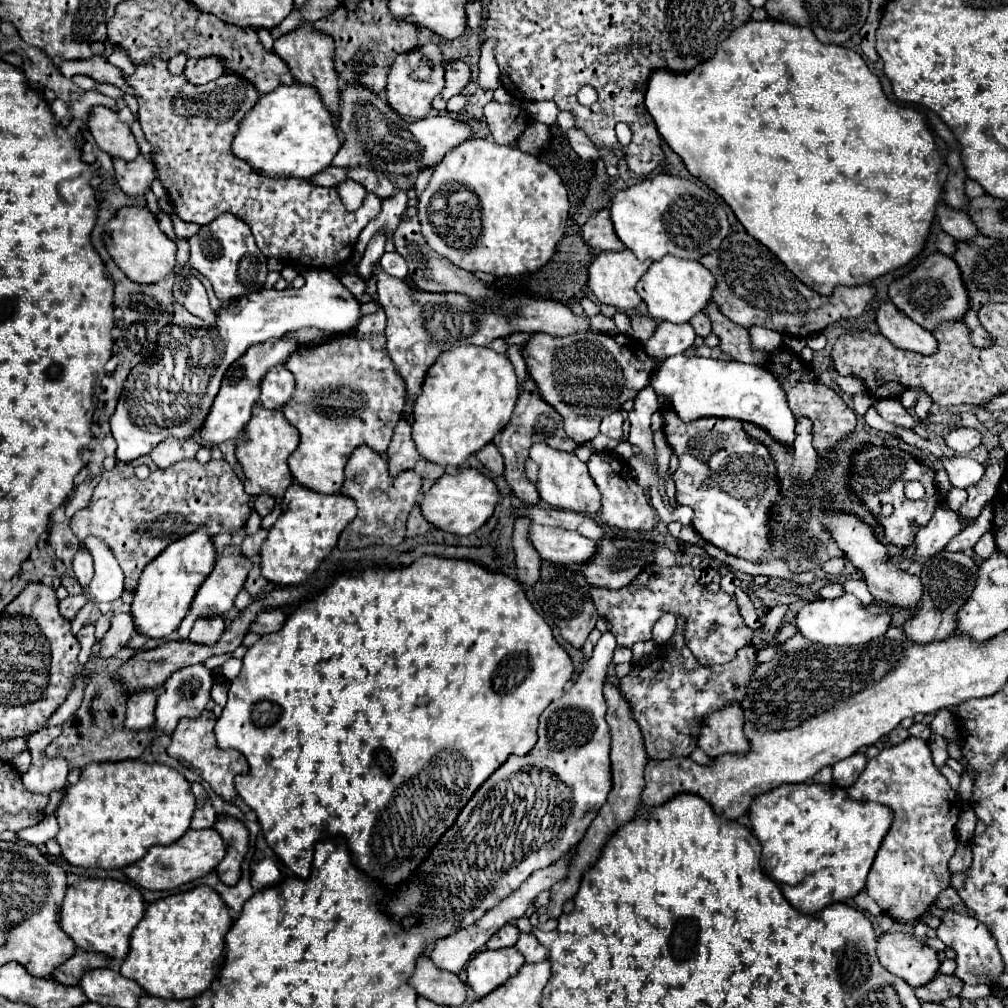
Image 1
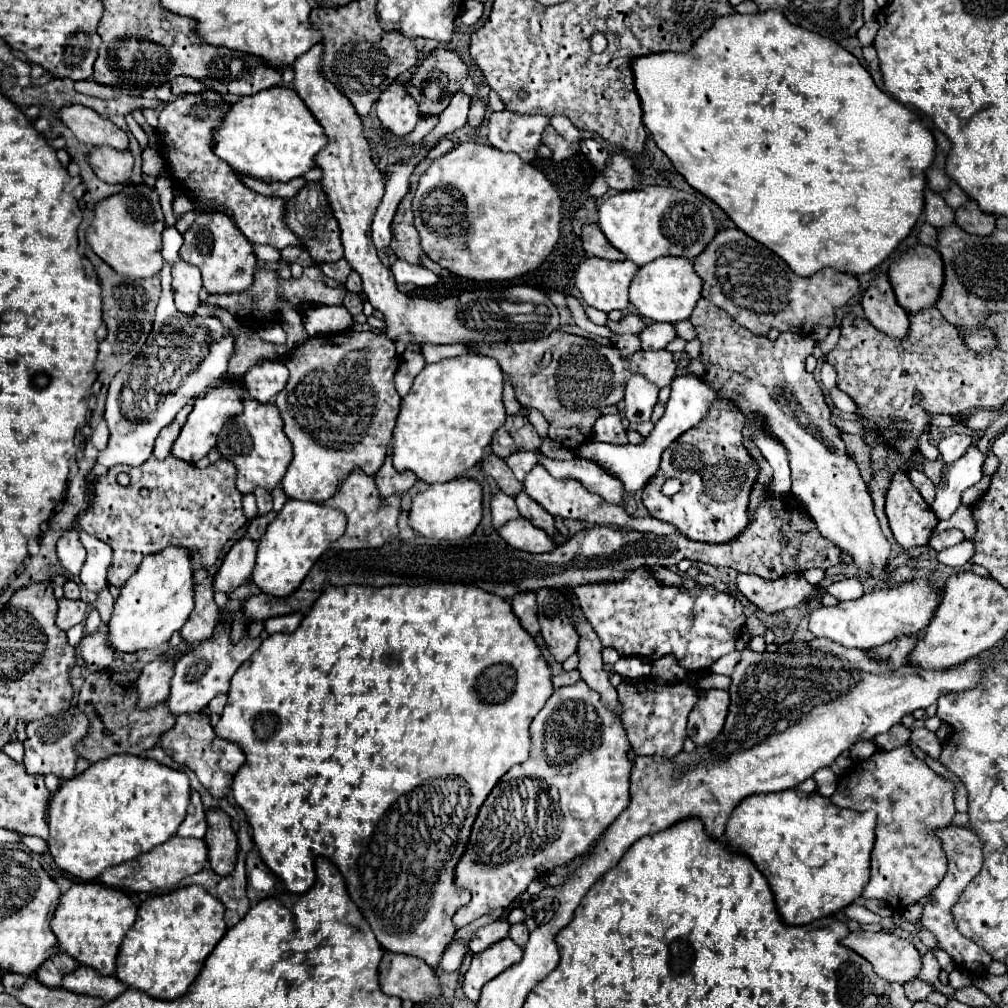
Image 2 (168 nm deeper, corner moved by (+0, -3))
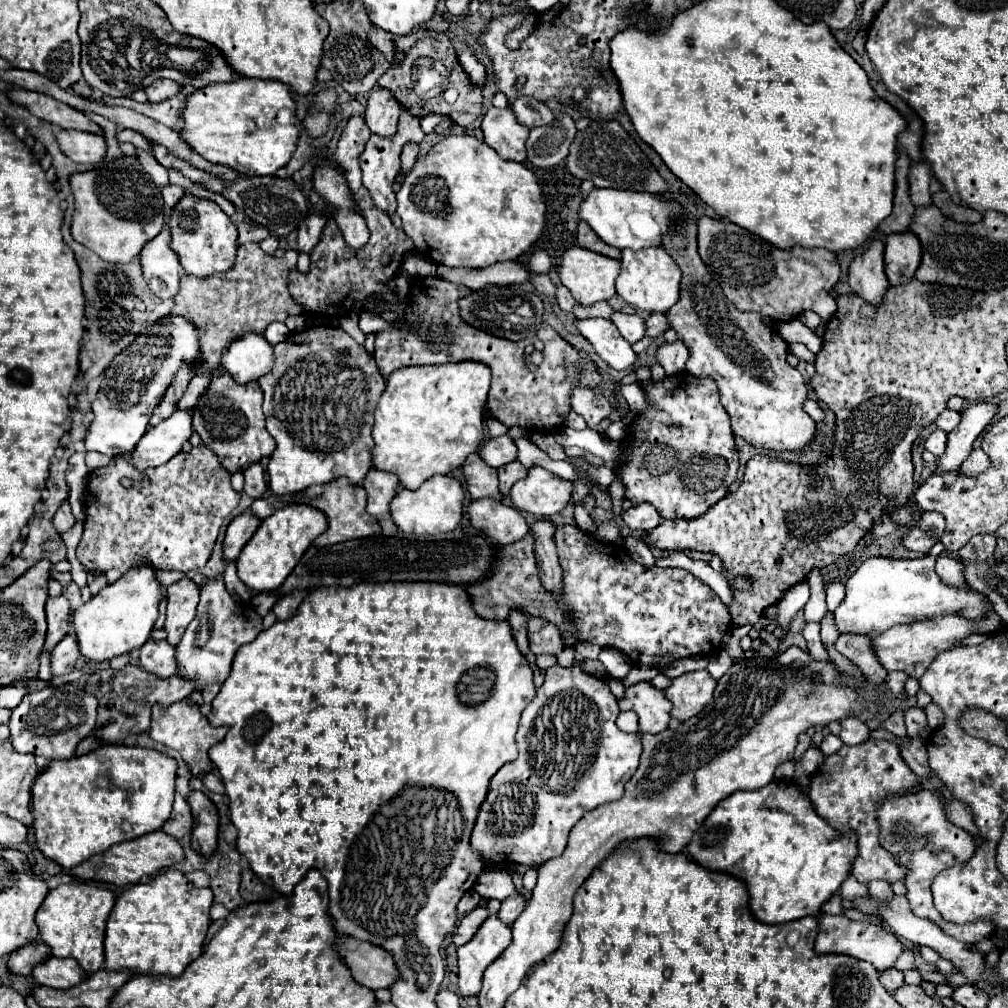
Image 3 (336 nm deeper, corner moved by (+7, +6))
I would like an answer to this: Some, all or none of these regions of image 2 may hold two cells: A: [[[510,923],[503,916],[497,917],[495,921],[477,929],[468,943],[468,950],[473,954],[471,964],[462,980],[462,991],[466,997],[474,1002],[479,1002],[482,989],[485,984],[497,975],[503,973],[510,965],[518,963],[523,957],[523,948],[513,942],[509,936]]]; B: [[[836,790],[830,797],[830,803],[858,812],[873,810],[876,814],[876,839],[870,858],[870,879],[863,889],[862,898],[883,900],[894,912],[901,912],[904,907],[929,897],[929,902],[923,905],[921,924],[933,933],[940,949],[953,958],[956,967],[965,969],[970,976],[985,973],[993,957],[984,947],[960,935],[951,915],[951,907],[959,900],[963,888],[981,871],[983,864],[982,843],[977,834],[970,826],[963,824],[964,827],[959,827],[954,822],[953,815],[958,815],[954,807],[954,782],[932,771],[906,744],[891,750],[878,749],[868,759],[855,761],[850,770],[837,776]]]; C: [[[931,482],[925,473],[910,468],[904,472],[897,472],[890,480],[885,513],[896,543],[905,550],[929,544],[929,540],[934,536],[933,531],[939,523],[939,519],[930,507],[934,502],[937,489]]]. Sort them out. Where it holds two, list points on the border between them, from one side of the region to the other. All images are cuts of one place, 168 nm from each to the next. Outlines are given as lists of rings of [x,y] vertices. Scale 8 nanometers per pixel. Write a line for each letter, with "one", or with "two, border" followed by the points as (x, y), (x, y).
A: two, border (507, 937), (492, 942), (479, 952), (473, 954)
B: two, border (954, 822), (939, 828), (933, 834), (944, 853), (946, 870), (928, 896)
C: two, border (907, 470), (906, 475), (909, 481), (917, 489), (921, 497), (930, 505)

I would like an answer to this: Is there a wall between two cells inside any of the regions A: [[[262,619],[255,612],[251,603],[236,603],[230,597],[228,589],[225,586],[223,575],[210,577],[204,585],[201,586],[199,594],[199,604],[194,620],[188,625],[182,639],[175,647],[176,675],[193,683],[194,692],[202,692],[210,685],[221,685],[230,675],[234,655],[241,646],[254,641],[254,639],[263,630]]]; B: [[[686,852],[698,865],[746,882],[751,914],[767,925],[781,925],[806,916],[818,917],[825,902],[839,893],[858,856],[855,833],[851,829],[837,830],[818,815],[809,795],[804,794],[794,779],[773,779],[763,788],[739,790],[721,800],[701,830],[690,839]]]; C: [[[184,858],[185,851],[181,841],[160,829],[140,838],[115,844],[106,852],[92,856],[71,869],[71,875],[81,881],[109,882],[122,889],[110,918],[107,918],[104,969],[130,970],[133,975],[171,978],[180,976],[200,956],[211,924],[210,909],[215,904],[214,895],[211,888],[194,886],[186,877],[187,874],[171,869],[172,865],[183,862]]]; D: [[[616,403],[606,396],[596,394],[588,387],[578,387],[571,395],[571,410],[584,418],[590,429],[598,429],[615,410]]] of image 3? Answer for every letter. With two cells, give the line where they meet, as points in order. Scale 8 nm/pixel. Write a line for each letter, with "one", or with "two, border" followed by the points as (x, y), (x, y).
A: one
B: one
C: two, border (170, 869), (167, 868), (146, 880), (121, 888)
D: one

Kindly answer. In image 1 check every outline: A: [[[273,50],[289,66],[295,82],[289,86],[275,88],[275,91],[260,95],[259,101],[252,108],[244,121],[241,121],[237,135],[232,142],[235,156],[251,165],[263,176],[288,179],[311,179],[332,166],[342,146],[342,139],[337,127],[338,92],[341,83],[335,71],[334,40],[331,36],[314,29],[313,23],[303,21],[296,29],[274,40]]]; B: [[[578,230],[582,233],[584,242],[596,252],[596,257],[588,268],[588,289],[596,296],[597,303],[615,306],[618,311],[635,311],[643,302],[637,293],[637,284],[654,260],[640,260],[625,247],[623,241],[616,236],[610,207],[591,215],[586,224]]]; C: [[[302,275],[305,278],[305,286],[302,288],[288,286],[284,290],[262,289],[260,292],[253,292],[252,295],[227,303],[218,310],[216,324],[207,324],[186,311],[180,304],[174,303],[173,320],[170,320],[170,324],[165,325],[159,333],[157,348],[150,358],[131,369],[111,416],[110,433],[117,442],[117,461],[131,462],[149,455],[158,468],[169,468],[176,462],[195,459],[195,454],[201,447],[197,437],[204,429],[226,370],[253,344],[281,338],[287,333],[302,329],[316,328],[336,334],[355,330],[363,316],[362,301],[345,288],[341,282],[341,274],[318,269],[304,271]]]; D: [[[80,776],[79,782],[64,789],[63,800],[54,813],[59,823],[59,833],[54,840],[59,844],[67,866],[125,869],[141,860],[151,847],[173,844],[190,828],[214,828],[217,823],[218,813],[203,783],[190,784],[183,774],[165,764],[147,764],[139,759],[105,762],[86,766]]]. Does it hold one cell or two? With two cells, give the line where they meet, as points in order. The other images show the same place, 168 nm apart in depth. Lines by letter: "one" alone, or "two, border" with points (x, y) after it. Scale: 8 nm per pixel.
A: two, border (296, 81), (312, 85), (318, 91), (324, 105), (335, 117)
B: two, border (626, 247), (618, 251), (600, 250), (596, 252)
C: two, border (196, 438), (194, 436), (186, 439), (165, 438), (149, 454)
D: two, border (190, 784), (195, 800), (190, 827)

